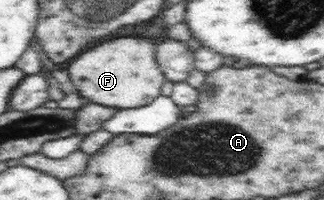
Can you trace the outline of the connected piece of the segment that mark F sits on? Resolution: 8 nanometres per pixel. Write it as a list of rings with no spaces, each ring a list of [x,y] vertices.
[[[120,37],[104,41],[74,57],[67,69],[70,80],[76,91],[94,104],[120,109],[148,105],[161,96],[162,85],[168,81],[156,59],[159,41],[144,37]]]

